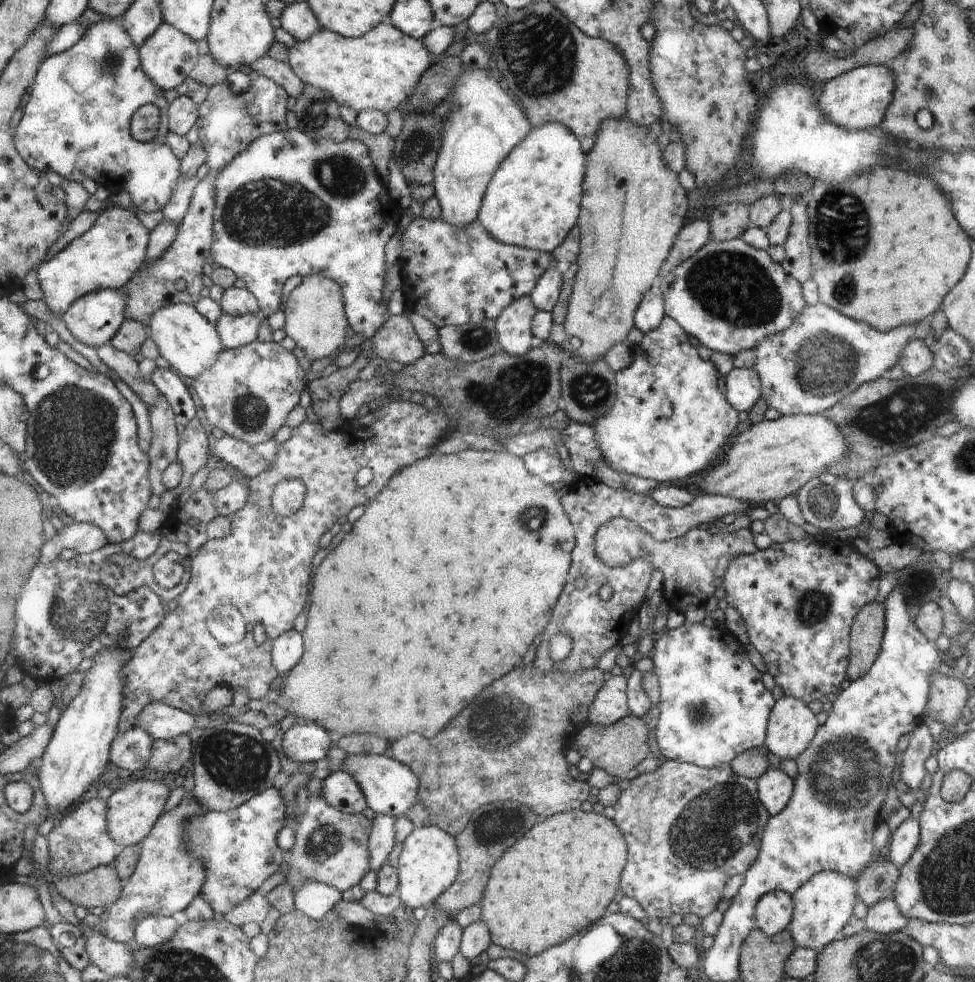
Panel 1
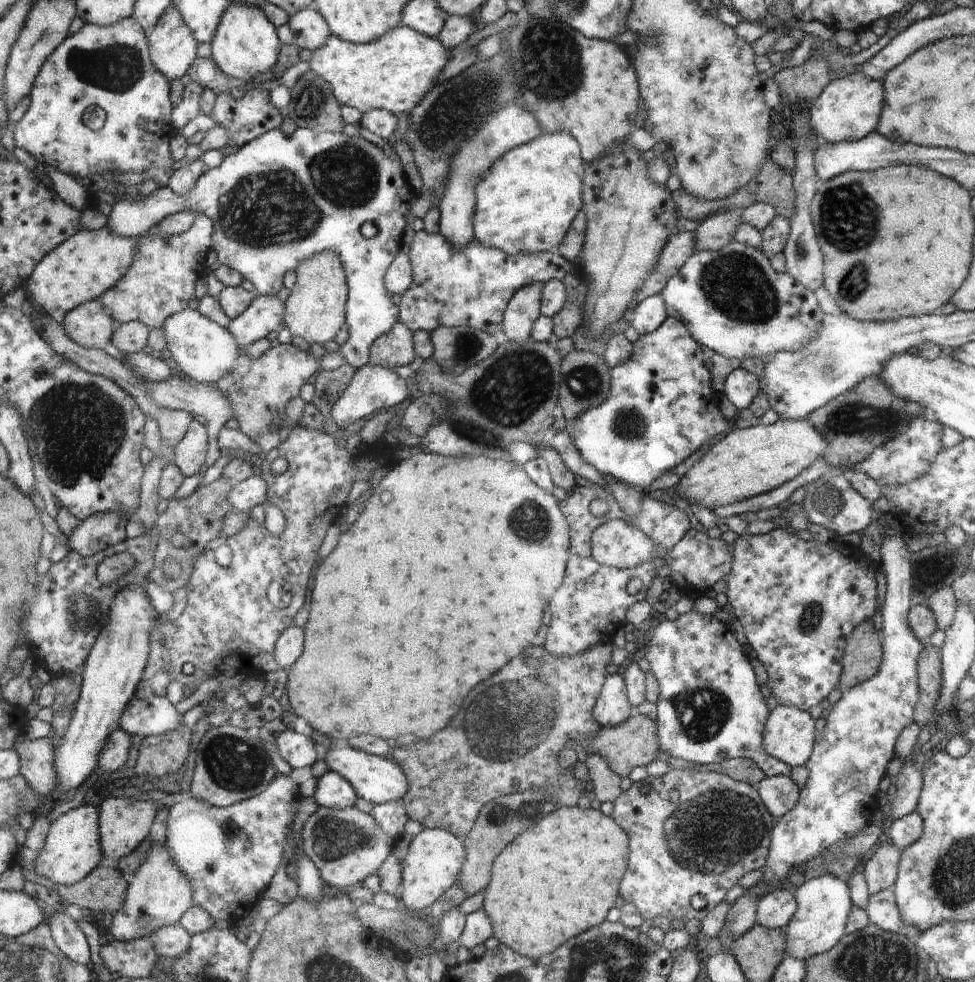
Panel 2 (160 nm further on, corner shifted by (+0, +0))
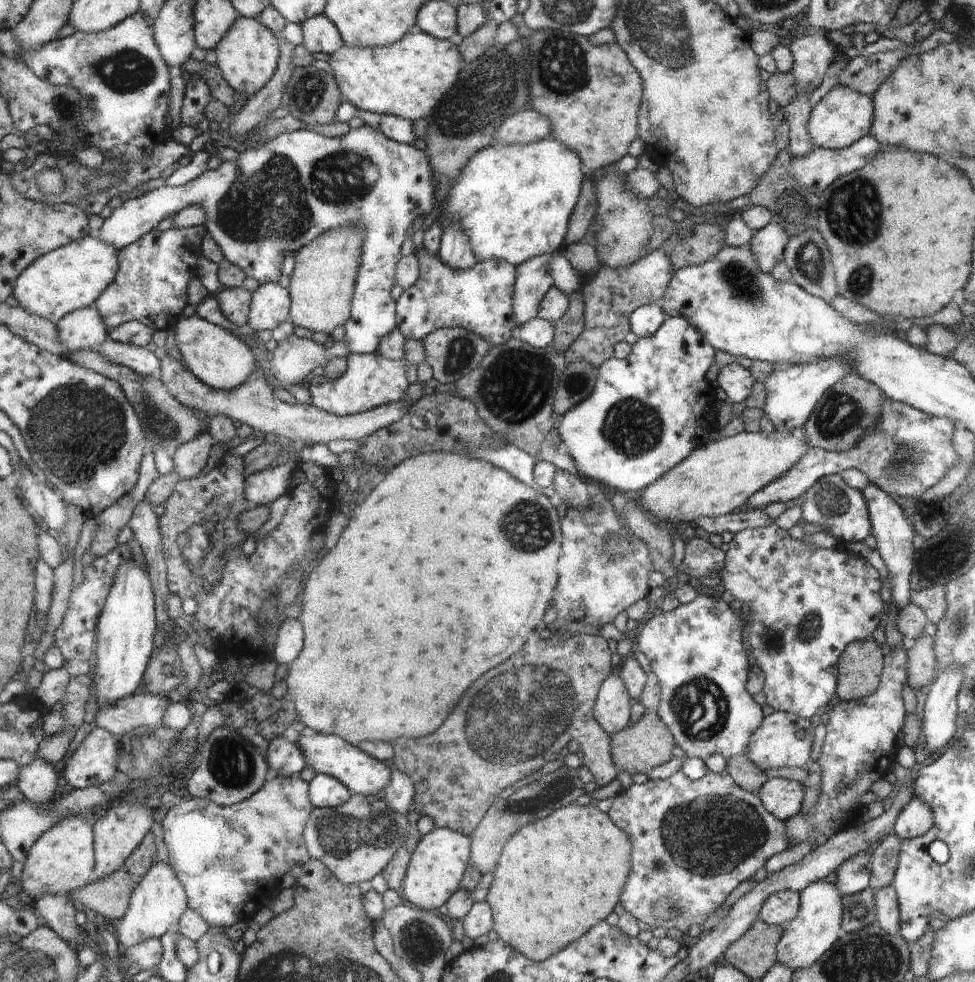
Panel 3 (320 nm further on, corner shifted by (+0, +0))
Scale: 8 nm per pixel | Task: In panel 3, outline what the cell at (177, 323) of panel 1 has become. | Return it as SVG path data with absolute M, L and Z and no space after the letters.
M198 314L191 318L184 318L177 327L177 346L181 351L186 366L213 389L233 390L241 387L257 369L254 364L252 350L236 338L226 328L217 326Z

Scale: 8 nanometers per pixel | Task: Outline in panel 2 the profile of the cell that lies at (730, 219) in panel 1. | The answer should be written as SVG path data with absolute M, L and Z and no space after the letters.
M732 211L714 213L699 222L694 232L696 251L719 251L735 238L736 227L740 224Z

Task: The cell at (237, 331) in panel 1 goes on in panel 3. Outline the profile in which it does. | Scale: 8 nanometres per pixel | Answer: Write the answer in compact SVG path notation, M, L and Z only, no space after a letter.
M280 284L260 285L253 293L252 309L246 327L258 336L263 330L274 330L284 321L290 321L292 298L289 290Z

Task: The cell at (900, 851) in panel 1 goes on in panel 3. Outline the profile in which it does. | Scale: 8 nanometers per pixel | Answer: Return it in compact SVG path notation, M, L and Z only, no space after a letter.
M912 797L896 818L893 833L901 840L919 838L934 827L933 810L920 798Z

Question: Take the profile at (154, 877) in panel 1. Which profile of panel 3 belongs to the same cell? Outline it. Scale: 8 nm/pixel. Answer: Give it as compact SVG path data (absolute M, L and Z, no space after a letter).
M158 861L134 890L130 911L126 912L126 916L121 919L117 929L121 947L130 948L146 940L162 939L169 931L178 927L189 909L191 909L189 893L176 870L171 867L170 862Z

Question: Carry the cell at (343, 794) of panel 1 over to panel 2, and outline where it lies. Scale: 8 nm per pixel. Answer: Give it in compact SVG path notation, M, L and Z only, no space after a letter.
M327 771L318 778L316 791L313 794L320 807L347 809L354 807L357 791L340 773Z

